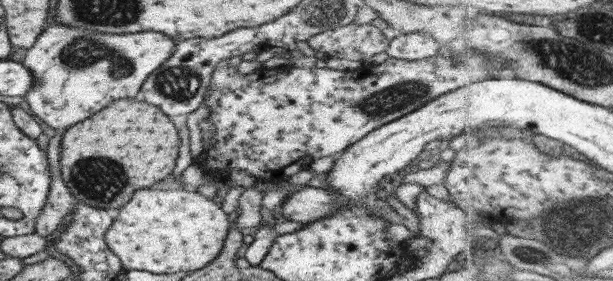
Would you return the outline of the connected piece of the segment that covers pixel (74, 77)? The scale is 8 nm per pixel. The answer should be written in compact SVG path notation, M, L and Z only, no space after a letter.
M55 21L49 27L45 27L35 39L35 44L27 49L25 57L22 58L22 64L32 72L34 78L33 86L26 96L29 110L55 130L69 128L77 122L83 122L85 118L109 106L109 102L113 100L133 98L135 94L139 94L140 86L145 79L172 55L176 42L174 38L169 38L165 34L155 34L155 32L135 32L135 34L113 36L109 33L77 30Z

